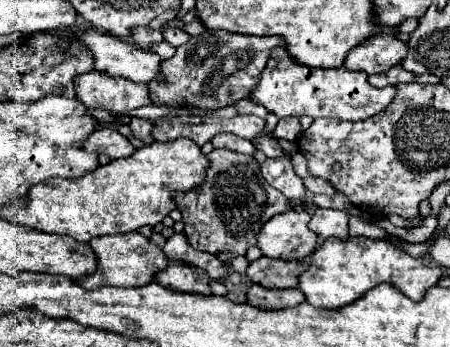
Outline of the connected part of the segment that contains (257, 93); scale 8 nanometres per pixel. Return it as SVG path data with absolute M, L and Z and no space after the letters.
M285 46L271 50L271 58L261 74L261 82L251 92L251 100L263 104L269 112L275 112L279 118L285 116L311 116L311 118L343 118L343 120L365 120L373 114L379 114L393 100L395 86L375 88L369 86L365 72L351 72L347 68L309 68L297 64L297 60L287 52Z

